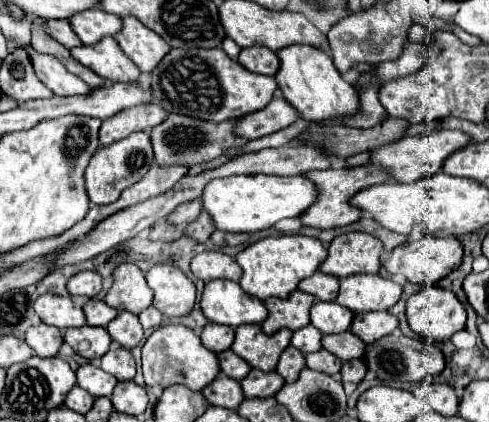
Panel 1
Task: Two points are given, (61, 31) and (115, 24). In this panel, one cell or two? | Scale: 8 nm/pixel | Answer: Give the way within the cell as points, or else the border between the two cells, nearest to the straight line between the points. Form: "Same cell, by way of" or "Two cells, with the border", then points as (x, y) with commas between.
Two cells, with the border (68, 19), (69, 24), (73, 29), (73, 32), (79, 37), (79, 40), (81, 40), (82, 44)

